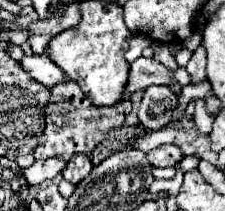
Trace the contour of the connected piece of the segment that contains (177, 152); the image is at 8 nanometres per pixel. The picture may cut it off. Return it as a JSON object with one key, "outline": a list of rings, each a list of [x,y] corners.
{"outline":[[[159,145],[157,149],[147,153],[147,161],[155,167],[173,167],[181,161],[183,153],[177,145]]]}

